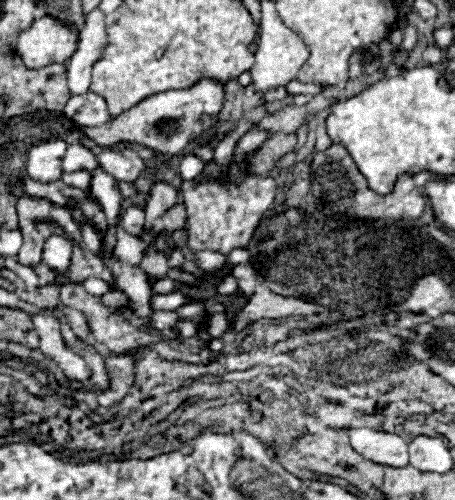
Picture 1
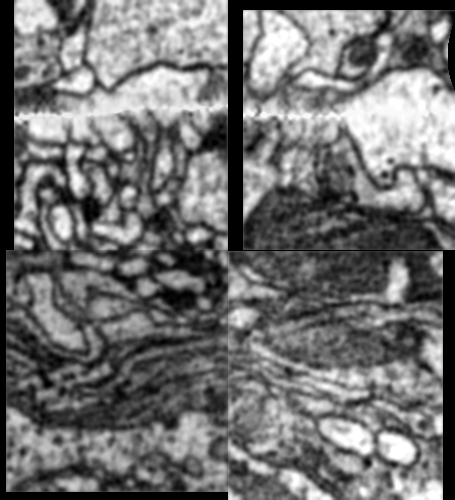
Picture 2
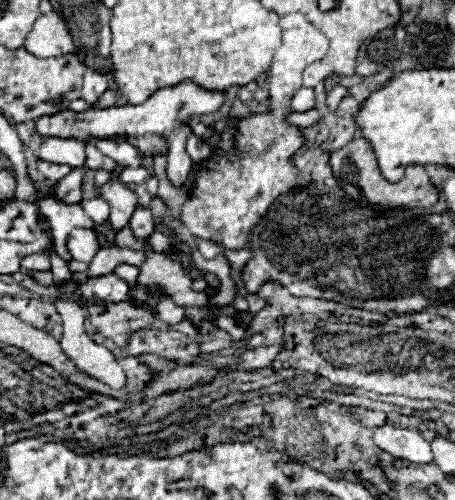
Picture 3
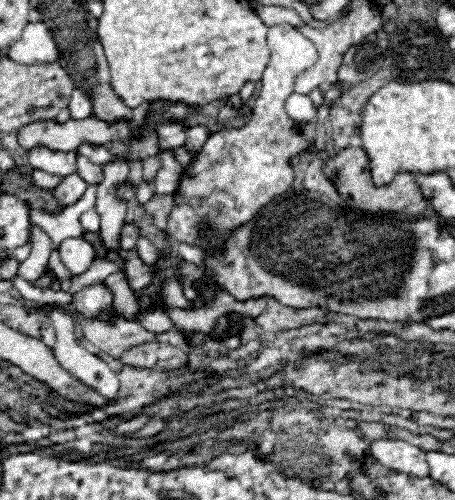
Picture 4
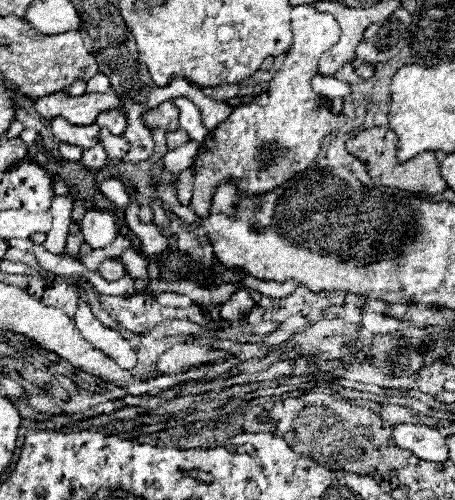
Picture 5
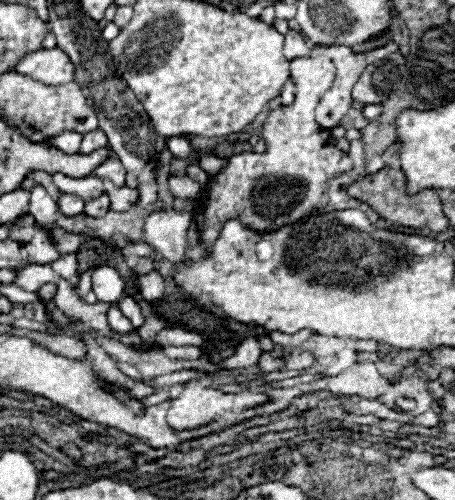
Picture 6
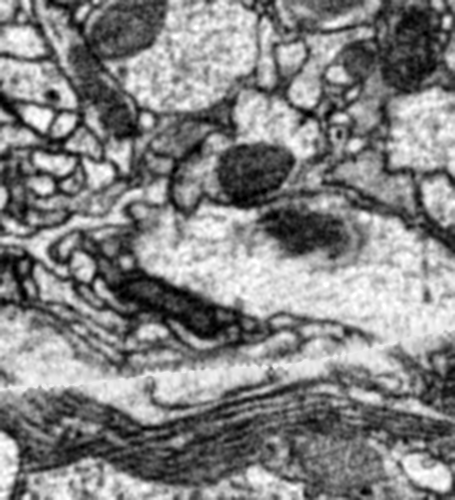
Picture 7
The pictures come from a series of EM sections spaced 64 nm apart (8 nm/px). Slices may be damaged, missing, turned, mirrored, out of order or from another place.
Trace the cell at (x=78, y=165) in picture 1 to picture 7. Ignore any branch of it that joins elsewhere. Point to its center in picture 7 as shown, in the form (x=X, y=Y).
(x=99, y=175)

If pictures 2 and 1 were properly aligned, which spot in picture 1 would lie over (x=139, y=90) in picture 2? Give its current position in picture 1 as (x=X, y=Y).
(x=149, y=114)

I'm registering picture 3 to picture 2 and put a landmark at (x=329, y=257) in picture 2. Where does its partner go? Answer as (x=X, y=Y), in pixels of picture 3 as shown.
(x=370, y=265)

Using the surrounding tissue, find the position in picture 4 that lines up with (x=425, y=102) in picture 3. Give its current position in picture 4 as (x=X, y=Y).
(x=413, y=110)

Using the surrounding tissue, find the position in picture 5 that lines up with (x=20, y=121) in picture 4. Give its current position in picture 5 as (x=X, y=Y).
(x=41, y=92)

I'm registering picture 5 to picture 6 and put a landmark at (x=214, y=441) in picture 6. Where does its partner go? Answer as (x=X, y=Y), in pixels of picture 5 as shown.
(x=204, y=394)

